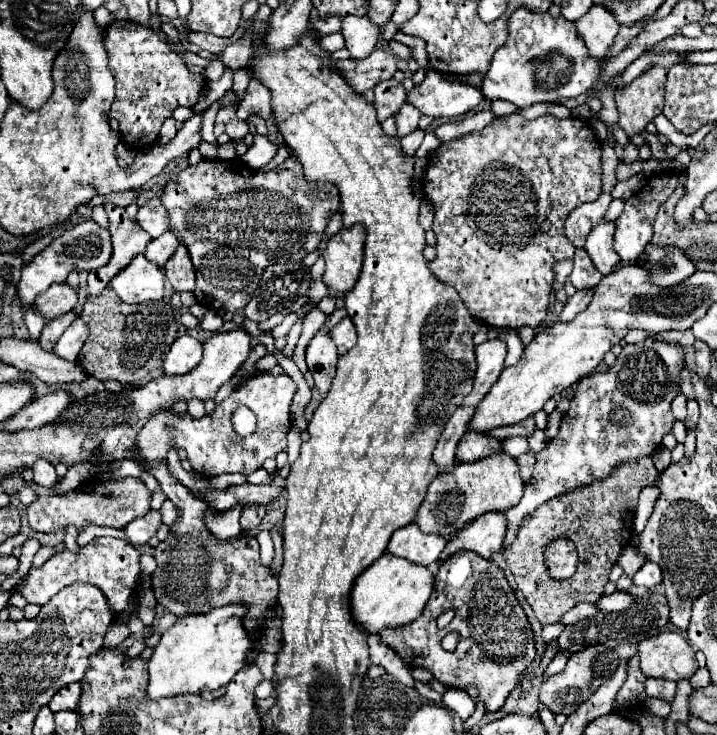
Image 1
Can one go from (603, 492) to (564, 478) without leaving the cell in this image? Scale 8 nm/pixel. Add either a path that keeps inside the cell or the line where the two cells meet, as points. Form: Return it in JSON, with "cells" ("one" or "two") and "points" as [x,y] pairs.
{"cells":"two","points":[[548,501],[557,496],[573,493],[579,488],[598,483],[599,480],[608,478],[616,468]]}

